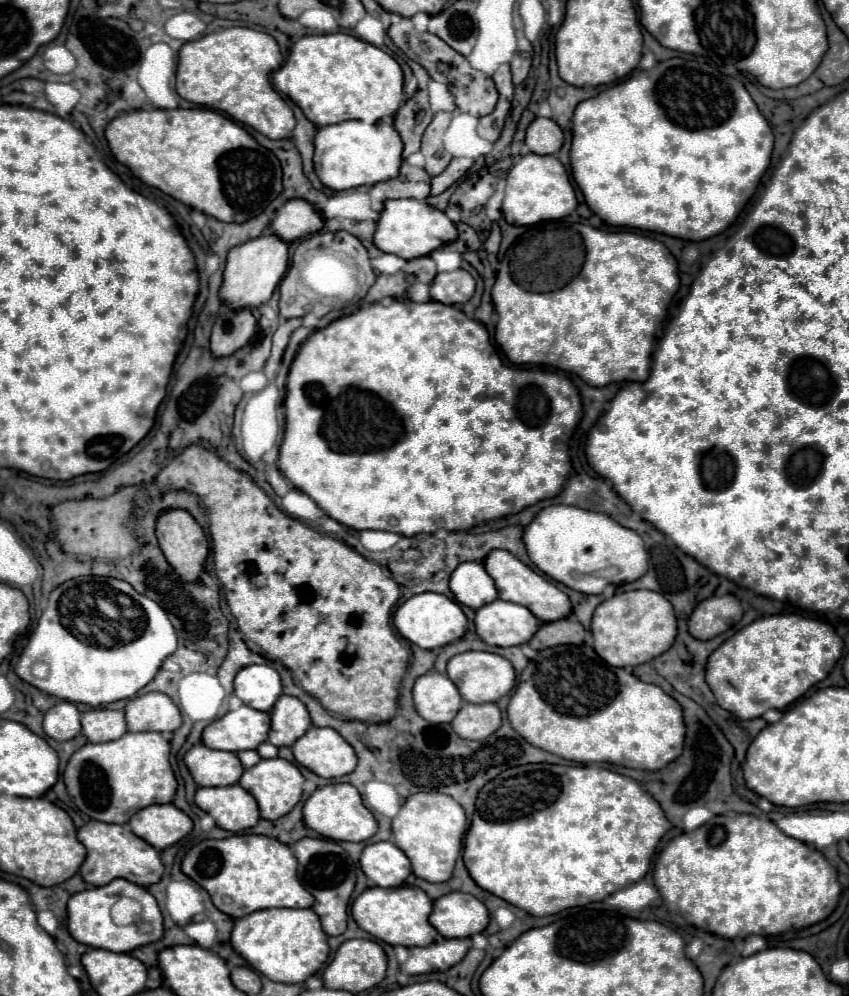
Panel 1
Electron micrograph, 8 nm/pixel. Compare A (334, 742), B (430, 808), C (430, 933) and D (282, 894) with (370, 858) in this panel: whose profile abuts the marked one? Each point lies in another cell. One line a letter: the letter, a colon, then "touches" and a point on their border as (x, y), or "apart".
A: apart
B: touches (403, 853)
C: touches (387, 887)
D: apart

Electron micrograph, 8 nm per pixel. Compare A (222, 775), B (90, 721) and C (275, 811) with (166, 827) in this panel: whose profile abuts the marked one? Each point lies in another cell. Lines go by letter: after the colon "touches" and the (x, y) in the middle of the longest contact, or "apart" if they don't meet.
A: apart
B: apart
C: apart

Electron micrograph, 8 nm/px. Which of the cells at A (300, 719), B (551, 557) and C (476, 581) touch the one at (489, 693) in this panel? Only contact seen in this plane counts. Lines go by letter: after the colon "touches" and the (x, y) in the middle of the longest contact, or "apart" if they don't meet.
A: apart
B: apart
C: apart

